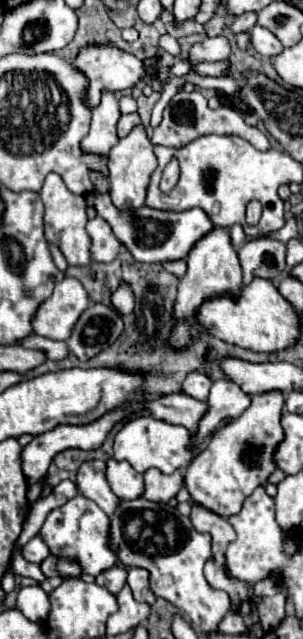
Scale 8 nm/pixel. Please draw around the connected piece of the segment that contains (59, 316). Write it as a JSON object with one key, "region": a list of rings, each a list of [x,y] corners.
{"region":[[[65,277],[53,289],[53,295],[39,307],[33,319],[33,331],[47,339],[67,339],[79,315],[87,309],[89,297],[75,277]]]}

